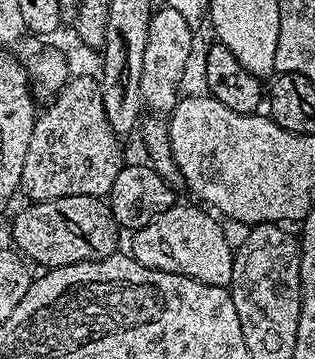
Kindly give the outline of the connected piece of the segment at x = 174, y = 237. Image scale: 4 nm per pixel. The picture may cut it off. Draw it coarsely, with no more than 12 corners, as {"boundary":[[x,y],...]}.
{"boundary":[[175,203],[133,233],[152,270],[225,288],[233,276],[219,217]]}

